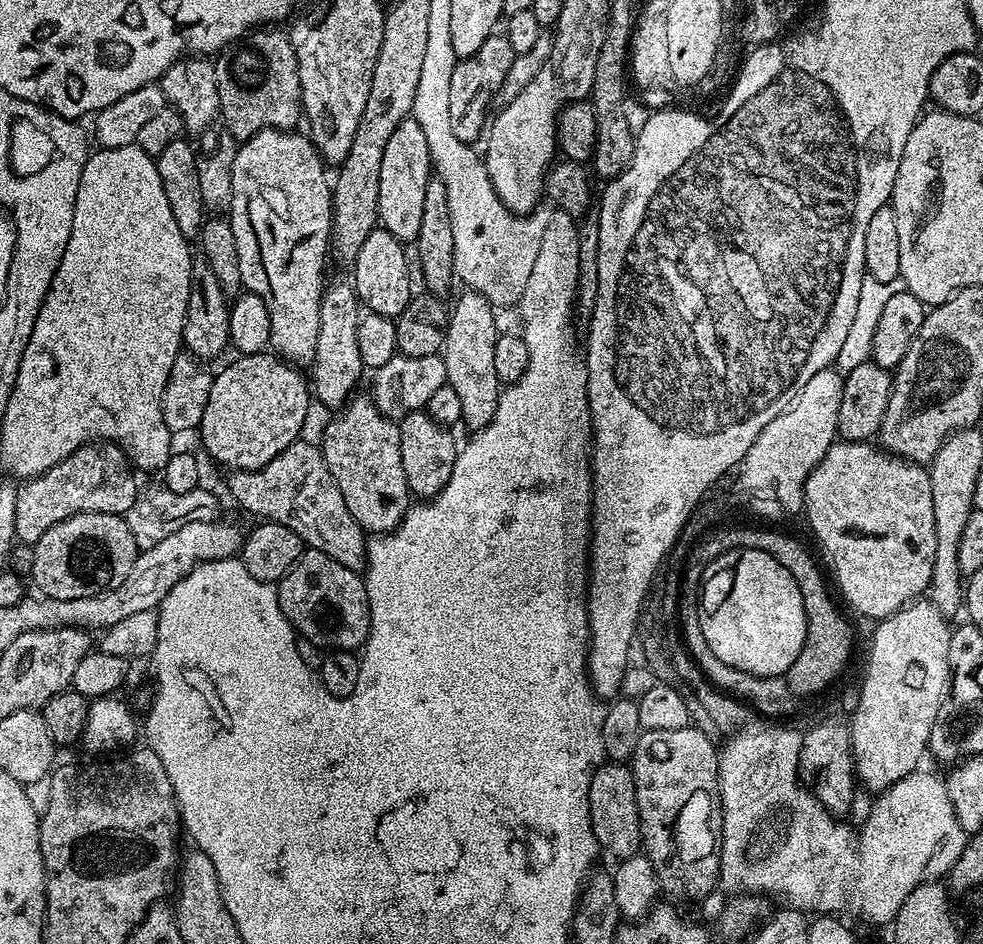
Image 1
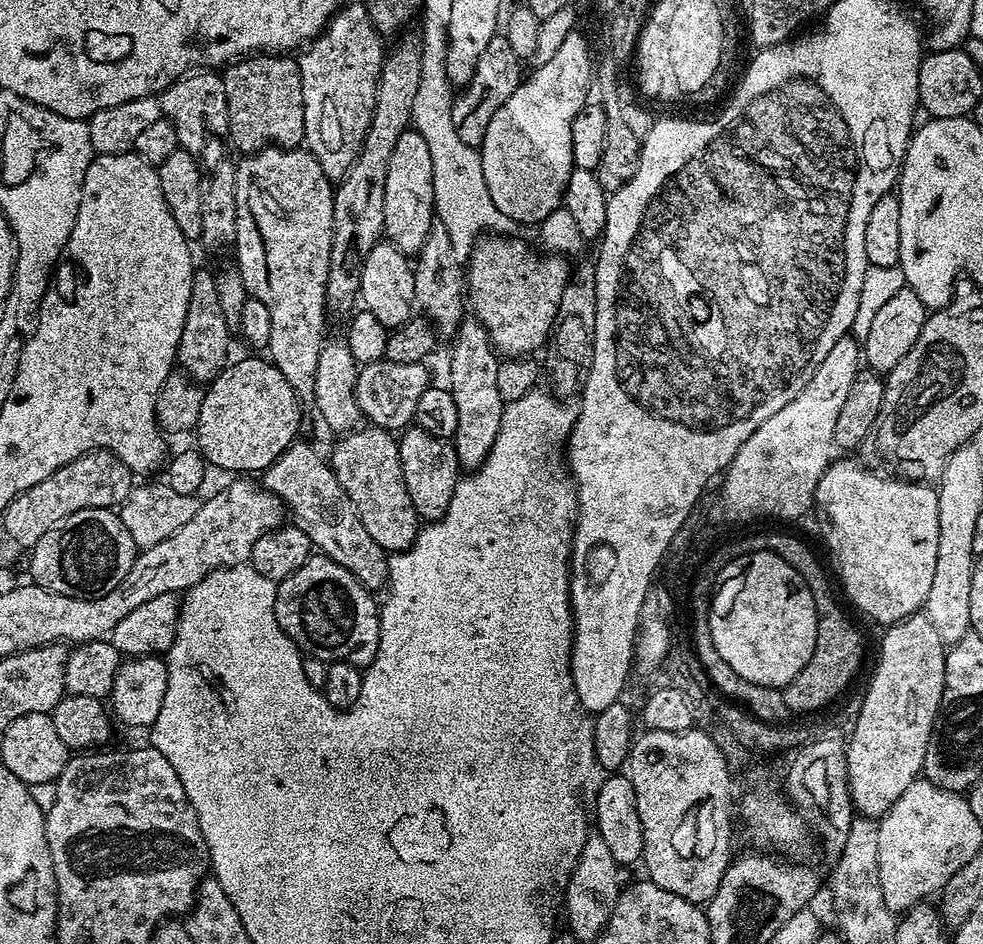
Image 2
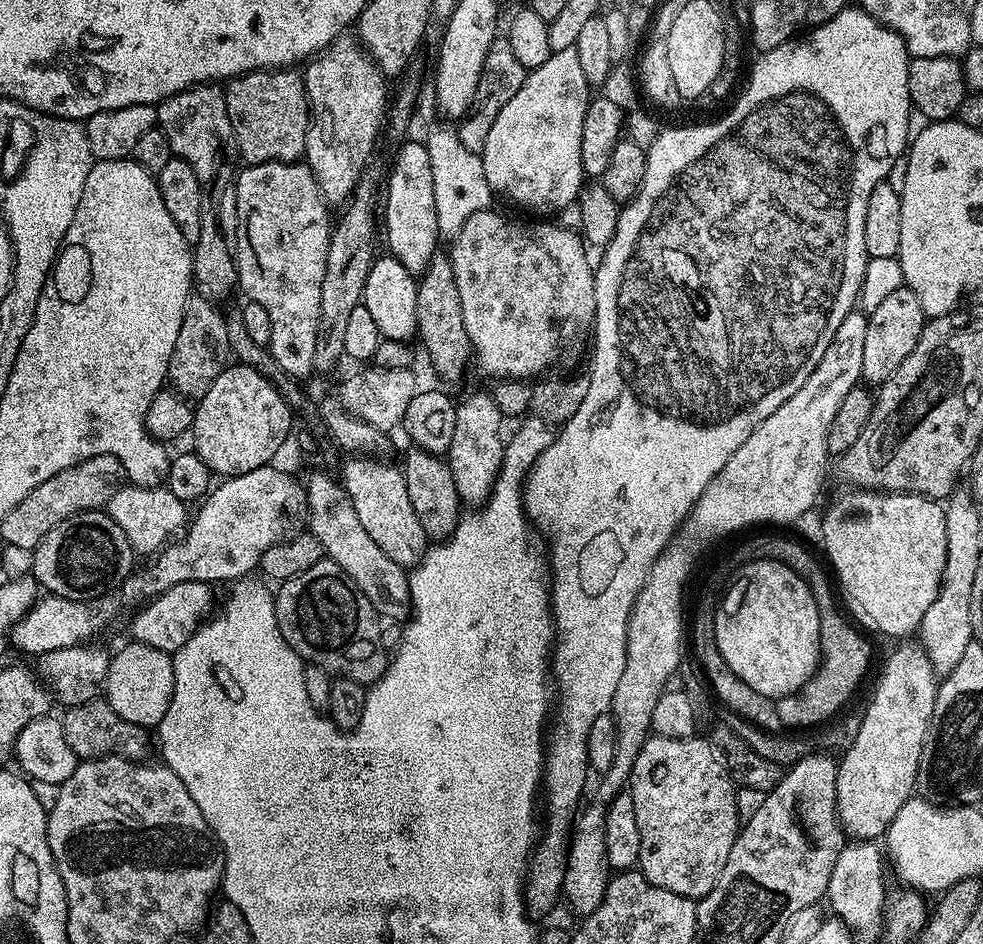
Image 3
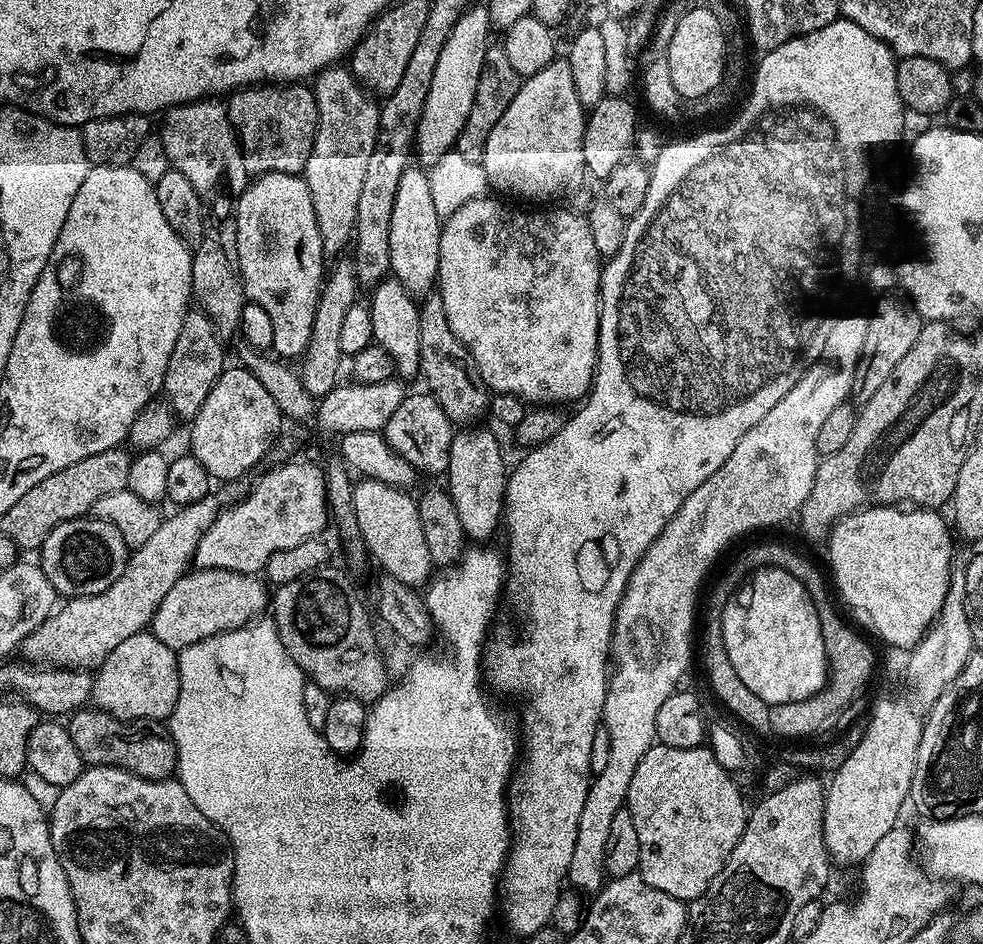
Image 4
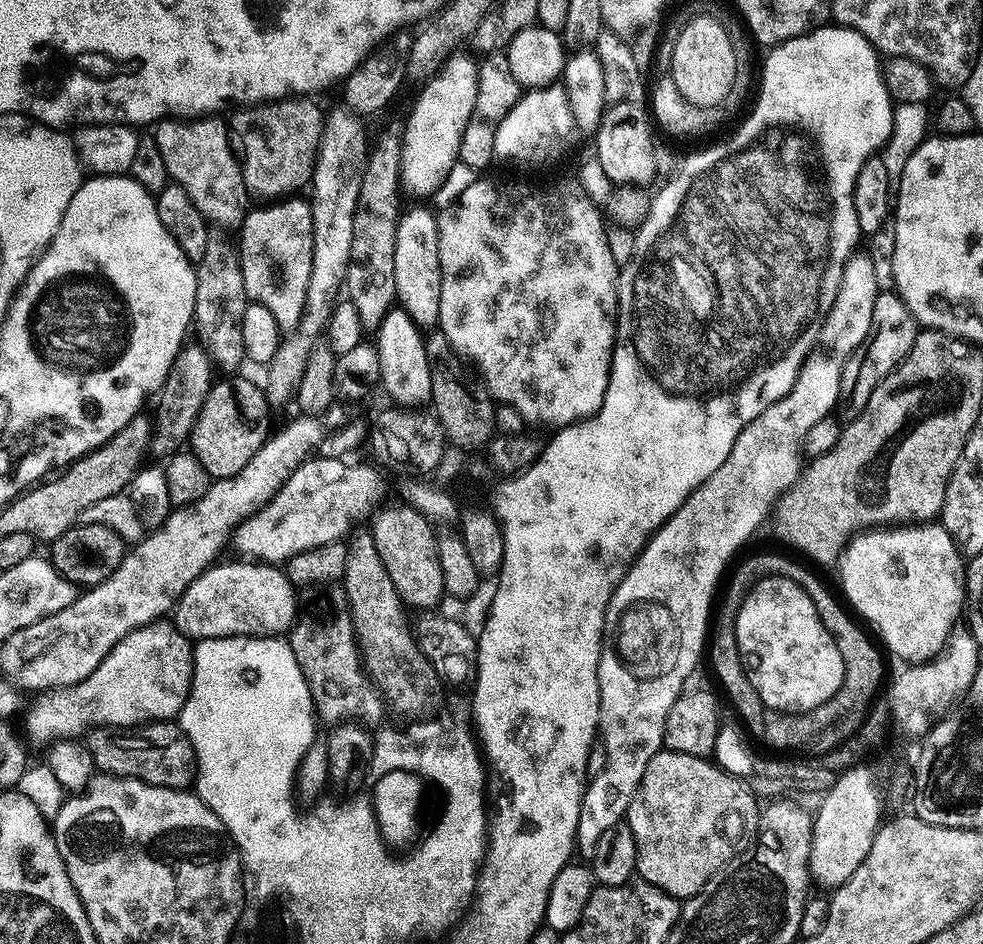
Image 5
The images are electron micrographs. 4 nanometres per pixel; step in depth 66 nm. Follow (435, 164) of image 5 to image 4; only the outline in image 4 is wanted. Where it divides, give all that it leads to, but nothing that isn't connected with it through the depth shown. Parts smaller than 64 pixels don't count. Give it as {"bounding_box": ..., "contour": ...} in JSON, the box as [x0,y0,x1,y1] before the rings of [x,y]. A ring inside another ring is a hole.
{"bounding_box":[415,3,493,166],"contour":[[[473,3],[464,10],[454,23],[446,38],[445,46],[438,57],[434,68],[434,76],[430,81],[429,94],[426,95],[425,108],[421,120],[417,124],[415,151],[425,165],[431,166],[442,154],[453,151],[458,134],[462,134],[462,126],[466,126],[466,118],[470,114],[470,106],[474,106],[474,94],[478,90],[478,78],[482,74],[482,66],[486,58],[486,50],[490,43],[488,32],[493,31],[488,20],[488,10],[483,3]]]}

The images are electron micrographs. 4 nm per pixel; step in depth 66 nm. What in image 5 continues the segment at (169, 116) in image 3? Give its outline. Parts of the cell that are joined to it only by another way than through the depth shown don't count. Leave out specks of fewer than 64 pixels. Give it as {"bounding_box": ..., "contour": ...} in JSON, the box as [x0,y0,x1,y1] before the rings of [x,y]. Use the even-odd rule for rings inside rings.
{"bounding_box":[154,114,250,230],"contour":[[[209,114],[199,118],[165,118],[155,125],[154,135],[158,142],[158,150],[162,150],[162,158],[166,161],[166,170],[168,171],[171,183],[182,186],[182,190],[186,190],[186,194],[190,194],[190,202],[194,202],[194,206],[198,206],[198,210],[204,215],[204,218],[208,221],[209,225],[216,227],[217,224],[217,226],[220,227],[217,229],[220,230],[228,230],[224,228],[236,230],[243,224],[245,216],[247,216],[250,211],[250,203],[248,204],[248,200],[250,201],[250,193],[244,184],[240,164],[236,161],[236,153],[232,151],[232,142],[228,135],[227,123],[225,123],[223,119],[219,120],[220,118],[221,117],[216,114]]]}

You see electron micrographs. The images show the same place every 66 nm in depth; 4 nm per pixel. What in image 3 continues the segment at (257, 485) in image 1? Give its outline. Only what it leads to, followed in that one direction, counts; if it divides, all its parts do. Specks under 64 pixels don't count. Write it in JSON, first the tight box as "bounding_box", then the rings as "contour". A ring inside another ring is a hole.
{"bounding_box":[306,470,412,621],"contour":[[[319,470],[306,480],[306,495],[308,498],[307,527],[311,535],[318,538],[324,548],[327,559],[333,560],[341,570],[348,575],[366,598],[370,598],[370,606],[381,617],[389,616],[392,620],[407,621],[412,607],[408,572],[398,562],[386,558],[386,553],[374,543],[374,538],[366,534],[362,522],[358,522],[358,514],[352,505],[352,499],[343,483],[331,480],[327,471]]]}

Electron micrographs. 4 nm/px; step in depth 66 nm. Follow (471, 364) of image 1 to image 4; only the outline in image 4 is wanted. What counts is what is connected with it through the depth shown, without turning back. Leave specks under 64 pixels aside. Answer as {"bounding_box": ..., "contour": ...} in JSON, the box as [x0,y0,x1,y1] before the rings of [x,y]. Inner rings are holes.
{"bounding_box":[446,426,509,542],"contour":[[[468,426],[457,431],[450,442],[450,462],[446,473],[446,487],[454,502],[454,510],[458,510],[458,519],[462,524],[465,537],[476,542],[484,542],[487,536],[496,532],[496,527],[501,527],[502,517],[506,512],[504,503],[504,490],[508,487],[509,465],[504,465],[504,452],[500,449],[500,440],[484,426]]]}

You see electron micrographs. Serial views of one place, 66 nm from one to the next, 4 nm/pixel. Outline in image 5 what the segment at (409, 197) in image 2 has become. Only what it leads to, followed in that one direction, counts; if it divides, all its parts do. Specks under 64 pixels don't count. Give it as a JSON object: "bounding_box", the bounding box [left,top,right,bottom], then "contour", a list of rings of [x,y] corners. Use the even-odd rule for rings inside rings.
{"bounding_box":[394,208,442,330],"contour":[[[412,208],[399,217],[394,246],[395,299],[422,330],[432,330],[439,325],[438,302],[442,302],[442,262],[438,258],[437,213],[429,208]]]}

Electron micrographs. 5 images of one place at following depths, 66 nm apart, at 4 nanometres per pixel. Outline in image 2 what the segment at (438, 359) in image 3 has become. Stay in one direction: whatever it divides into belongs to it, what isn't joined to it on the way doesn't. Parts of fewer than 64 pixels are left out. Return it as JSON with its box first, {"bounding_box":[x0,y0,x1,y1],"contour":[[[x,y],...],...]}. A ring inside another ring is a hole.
{"bounding_box":[412,219,466,337],"contour":[[[433,219],[430,234],[426,234],[422,250],[414,257],[412,273],[415,307],[422,313],[424,319],[432,321],[437,337],[455,337],[461,320],[466,316],[466,268],[458,258],[458,254],[454,254],[450,234],[446,234],[446,226],[442,226],[440,220]]]}

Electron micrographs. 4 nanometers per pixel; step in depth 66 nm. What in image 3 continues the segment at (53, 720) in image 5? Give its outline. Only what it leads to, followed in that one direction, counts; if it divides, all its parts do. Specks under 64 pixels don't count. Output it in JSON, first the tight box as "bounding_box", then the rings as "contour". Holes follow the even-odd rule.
{"bounding_box":[103,642,174,730],"contour":[[[128,642],[120,653],[112,656],[103,695],[114,714],[118,714],[126,722],[139,724],[145,730],[155,729],[162,722],[173,694],[174,666],[169,653],[154,650],[154,646],[149,644]]]}

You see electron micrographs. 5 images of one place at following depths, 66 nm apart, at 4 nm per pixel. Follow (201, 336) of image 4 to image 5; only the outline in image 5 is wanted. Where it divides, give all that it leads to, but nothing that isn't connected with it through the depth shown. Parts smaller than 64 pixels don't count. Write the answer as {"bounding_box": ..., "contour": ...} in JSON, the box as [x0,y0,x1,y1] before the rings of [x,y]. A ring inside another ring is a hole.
{"bounding_box":[150,342,214,457],"contour":[[[199,342],[185,343],[174,358],[164,379],[164,385],[161,386],[158,393],[160,405],[156,408],[156,416],[154,415],[154,431],[150,445],[153,453],[156,451],[158,455],[167,457],[183,445],[180,444],[183,440],[185,443],[191,437],[192,427],[195,426],[198,414],[214,383],[212,372],[214,373],[214,365],[203,344]]]}

